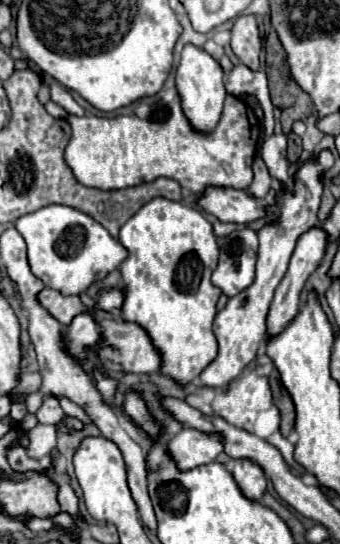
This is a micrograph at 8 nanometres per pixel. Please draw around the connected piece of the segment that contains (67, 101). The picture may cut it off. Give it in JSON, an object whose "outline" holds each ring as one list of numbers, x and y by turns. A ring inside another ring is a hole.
{"outline":[[59,82,51,84,51,100,55,104,59,104,67,114,75,114,75,116,83,116,85,114,83,108,73,100,73,96]]}

